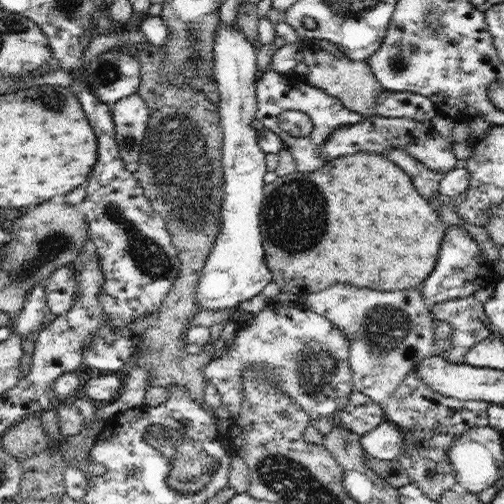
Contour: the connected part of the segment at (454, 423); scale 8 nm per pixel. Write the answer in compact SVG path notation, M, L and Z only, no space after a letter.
M414 372L409 373L404 381L398 385L395 394L382 406L387 420L396 424L402 432L402 451L398 455L399 464L406 470L411 483L420 487L420 490L434 501L439 501L442 495L451 490L455 485L455 471L453 470L448 457L448 450L452 448L452 442L460 438L467 430L475 429L481 426L488 426L488 408L490 403L485 401L463 401L454 398L448 398L428 387Z

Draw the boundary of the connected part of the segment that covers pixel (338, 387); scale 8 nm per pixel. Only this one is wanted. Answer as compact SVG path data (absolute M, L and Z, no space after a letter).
M274 298L252 318L248 324L240 326L228 351L203 369L204 379L220 391L221 405L230 412L230 421L238 417L243 404L243 369L251 370L261 364L273 365L277 376L271 380L298 402L312 420L332 420L346 407L353 393L349 341L328 318L308 309L301 300L294 305L285 305Z

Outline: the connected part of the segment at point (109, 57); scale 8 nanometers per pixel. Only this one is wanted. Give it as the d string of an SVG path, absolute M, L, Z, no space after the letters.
M119 49L101 53L86 65L86 82L90 90L109 107L132 95L140 86L140 62Z

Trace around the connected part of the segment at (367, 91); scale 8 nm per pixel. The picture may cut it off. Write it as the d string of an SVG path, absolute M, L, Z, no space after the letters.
M318 39L318 42L304 41L303 62L308 65L307 82L340 99L344 106L368 118L376 115L376 97L384 91L384 86L378 82L367 61L348 58L342 50L328 40Z

